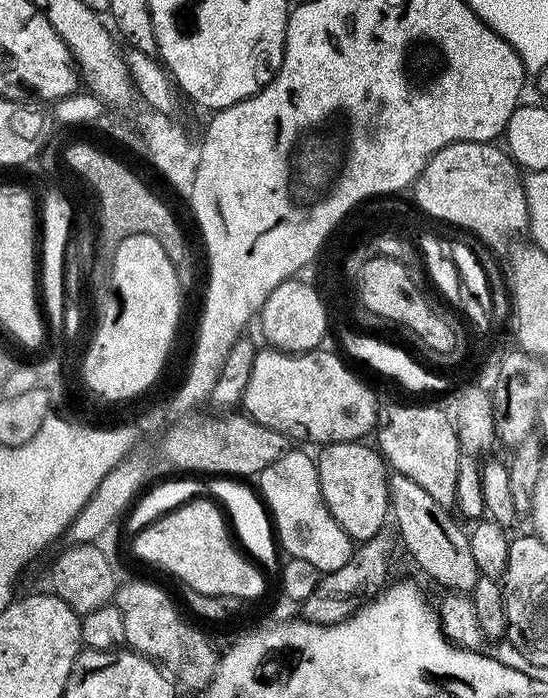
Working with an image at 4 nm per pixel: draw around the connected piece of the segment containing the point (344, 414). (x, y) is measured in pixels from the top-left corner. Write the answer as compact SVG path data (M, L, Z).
M257 351L253 358L242 401L243 411L262 426L280 431L292 442L309 440L315 446L360 442L365 439L364 427L377 427L382 405L334 353L267 351Z

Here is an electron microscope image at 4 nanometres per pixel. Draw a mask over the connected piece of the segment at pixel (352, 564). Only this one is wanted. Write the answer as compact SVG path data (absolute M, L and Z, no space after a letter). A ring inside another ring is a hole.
M380 529L370 539L361 541L353 549L350 561L345 566L321 575L318 586L314 586L310 593L310 598L302 602L303 619L315 624L337 624L377 595L389 579L387 572L394 554L394 544L390 541L388 531L391 534L389 529Z

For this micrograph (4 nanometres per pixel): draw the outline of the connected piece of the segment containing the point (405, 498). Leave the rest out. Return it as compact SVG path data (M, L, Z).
M393 471L388 478L388 503L391 519L396 519L396 528L413 562L430 579L442 584L443 589L471 593L481 574L477 570L477 562L468 541L469 533L460 529L461 521L418 486L413 478L397 471Z

